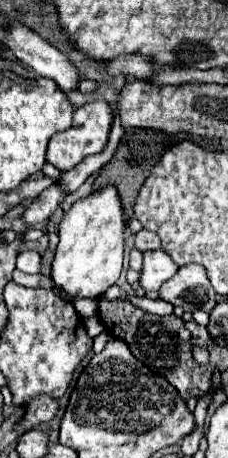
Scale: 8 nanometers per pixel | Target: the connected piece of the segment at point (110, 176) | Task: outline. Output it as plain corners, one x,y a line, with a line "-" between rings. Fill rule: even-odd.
132,129
132,131
128,131
122,137
122,141
120,141
120,145
118,145
112,161
100,169
100,175
94,181
94,191
100,191
100,189
104,189
108,185
116,187
116,191
120,195
120,201
122,201
126,225
132,219
134,199
136,199
136,195
138,195
144,179
150,175
152,167
158,163
158,159
164,155
164,151
170,145
174,145
174,137
172,135
166,135
166,133
160,133
160,131
148,131
148,129

